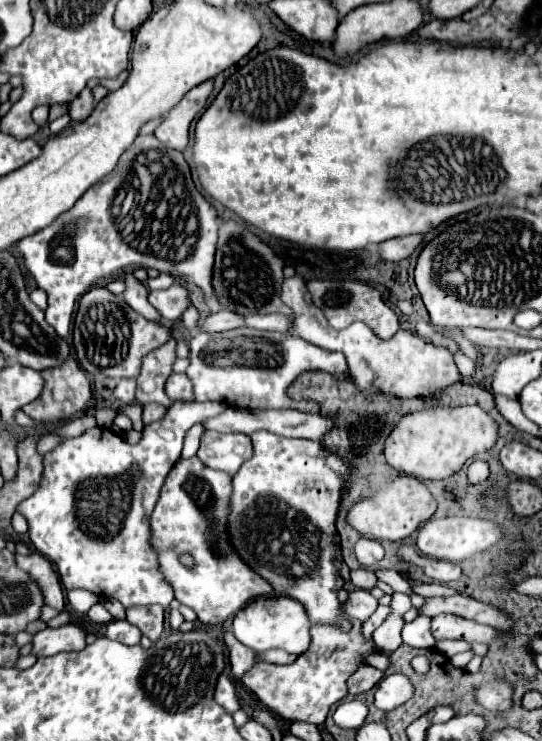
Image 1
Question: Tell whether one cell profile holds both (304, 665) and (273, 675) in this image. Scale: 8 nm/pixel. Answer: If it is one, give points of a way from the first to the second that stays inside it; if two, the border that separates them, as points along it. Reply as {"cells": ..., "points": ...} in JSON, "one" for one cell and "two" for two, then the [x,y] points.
{"cells":"one","points":[[288,672]]}

